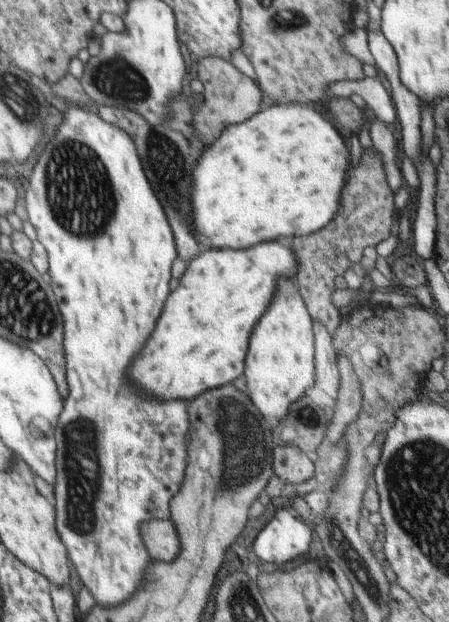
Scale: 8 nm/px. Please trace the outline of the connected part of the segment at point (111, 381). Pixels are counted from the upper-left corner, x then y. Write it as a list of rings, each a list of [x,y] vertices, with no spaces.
[[[69,104],[59,134],[45,148],[43,156],[39,157],[29,179],[25,199],[29,221],[37,232],[37,239],[43,242],[43,246],[47,246],[49,262],[51,262],[51,278],[53,278],[51,286],[55,286],[55,294],[59,298],[59,308],[63,310],[63,320],[67,322],[67,338],[65,338],[63,348],[67,350],[69,398],[65,402],[63,414],[59,416],[59,434],[57,434],[57,438],[59,438],[59,478],[57,478],[54,492],[56,514],[59,514],[59,536],[67,546],[68,554],[71,556],[70,560],[73,560],[81,580],[91,590],[97,604],[99,606],[119,606],[119,604],[127,602],[129,596],[133,596],[141,588],[141,584],[145,580],[145,570],[149,568],[151,554],[143,542],[141,524],[147,520],[153,520],[153,518],[171,520],[169,504],[171,504],[171,498],[175,496],[175,492],[179,490],[179,484],[183,480],[183,470],[186,470],[185,464],[189,464],[187,462],[188,454],[185,454],[185,440],[183,440],[187,434],[188,417],[188,412],[185,412],[185,400],[175,398],[175,400],[167,402],[167,400],[153,398],[147,392],[143,392],[141,388],[137,388],[137,384],[131,382],[129,374],[127,374],[133,358],[139,354],[139,348],[145,346],[147,336],[155,330],[157,318],[161,316],[165,302],[171,294],[169,282],[171,282],[171,266],[175,262],[175,236],[173,236],[169,220],[163,212],[163,206],[145,176],[141,158],[137,154],[135,138],[131,138],[131,134],[127,134],[127,130],[123,130],[121,126],[107,122],[99,111],[95,114],[95,112],[89,112],[87,107],[75,104]]]

